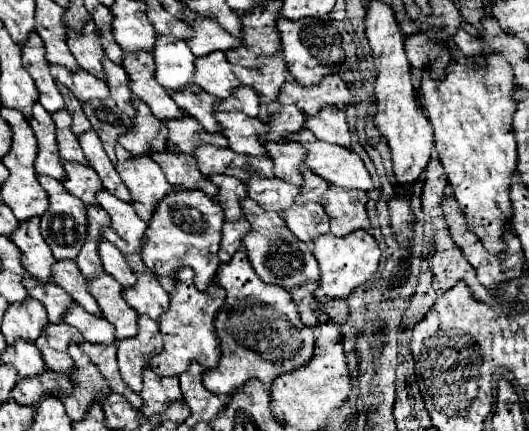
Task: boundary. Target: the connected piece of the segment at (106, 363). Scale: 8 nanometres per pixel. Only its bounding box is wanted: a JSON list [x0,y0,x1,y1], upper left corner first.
[80,341,142,411]

